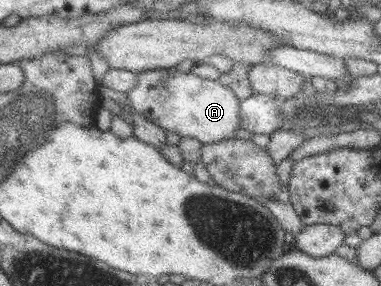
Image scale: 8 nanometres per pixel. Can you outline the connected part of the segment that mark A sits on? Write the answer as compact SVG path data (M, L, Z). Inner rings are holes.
M175 67L154 69L137 73L137 85L126 92L132 111L142 115L147 121L162 127L166 132L173 132L180 137L192 137L202 144L213 143L222 139L233 138L239 129L238 99L231 90L217 81L201 79L192 73L175 71Z

